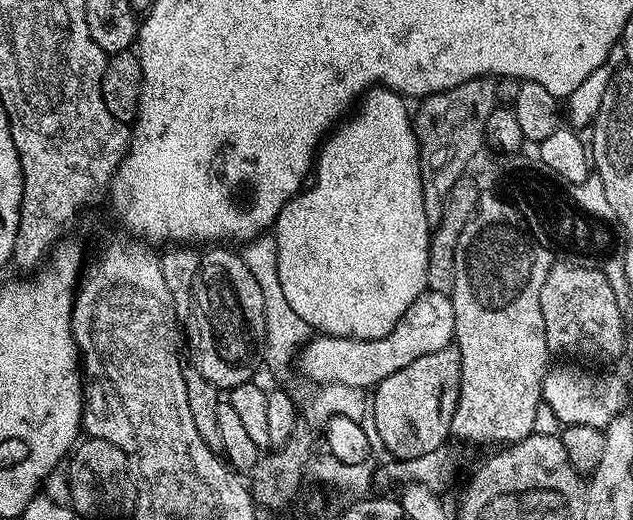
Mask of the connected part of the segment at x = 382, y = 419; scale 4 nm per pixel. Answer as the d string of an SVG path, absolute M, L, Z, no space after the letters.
M456 343L415 359L415 363L403 367L403 371L395 371L395 375L387 375L387 379L376 385L371 393L371 429L390 458L417 459L450 440L460 386L461 356Z

